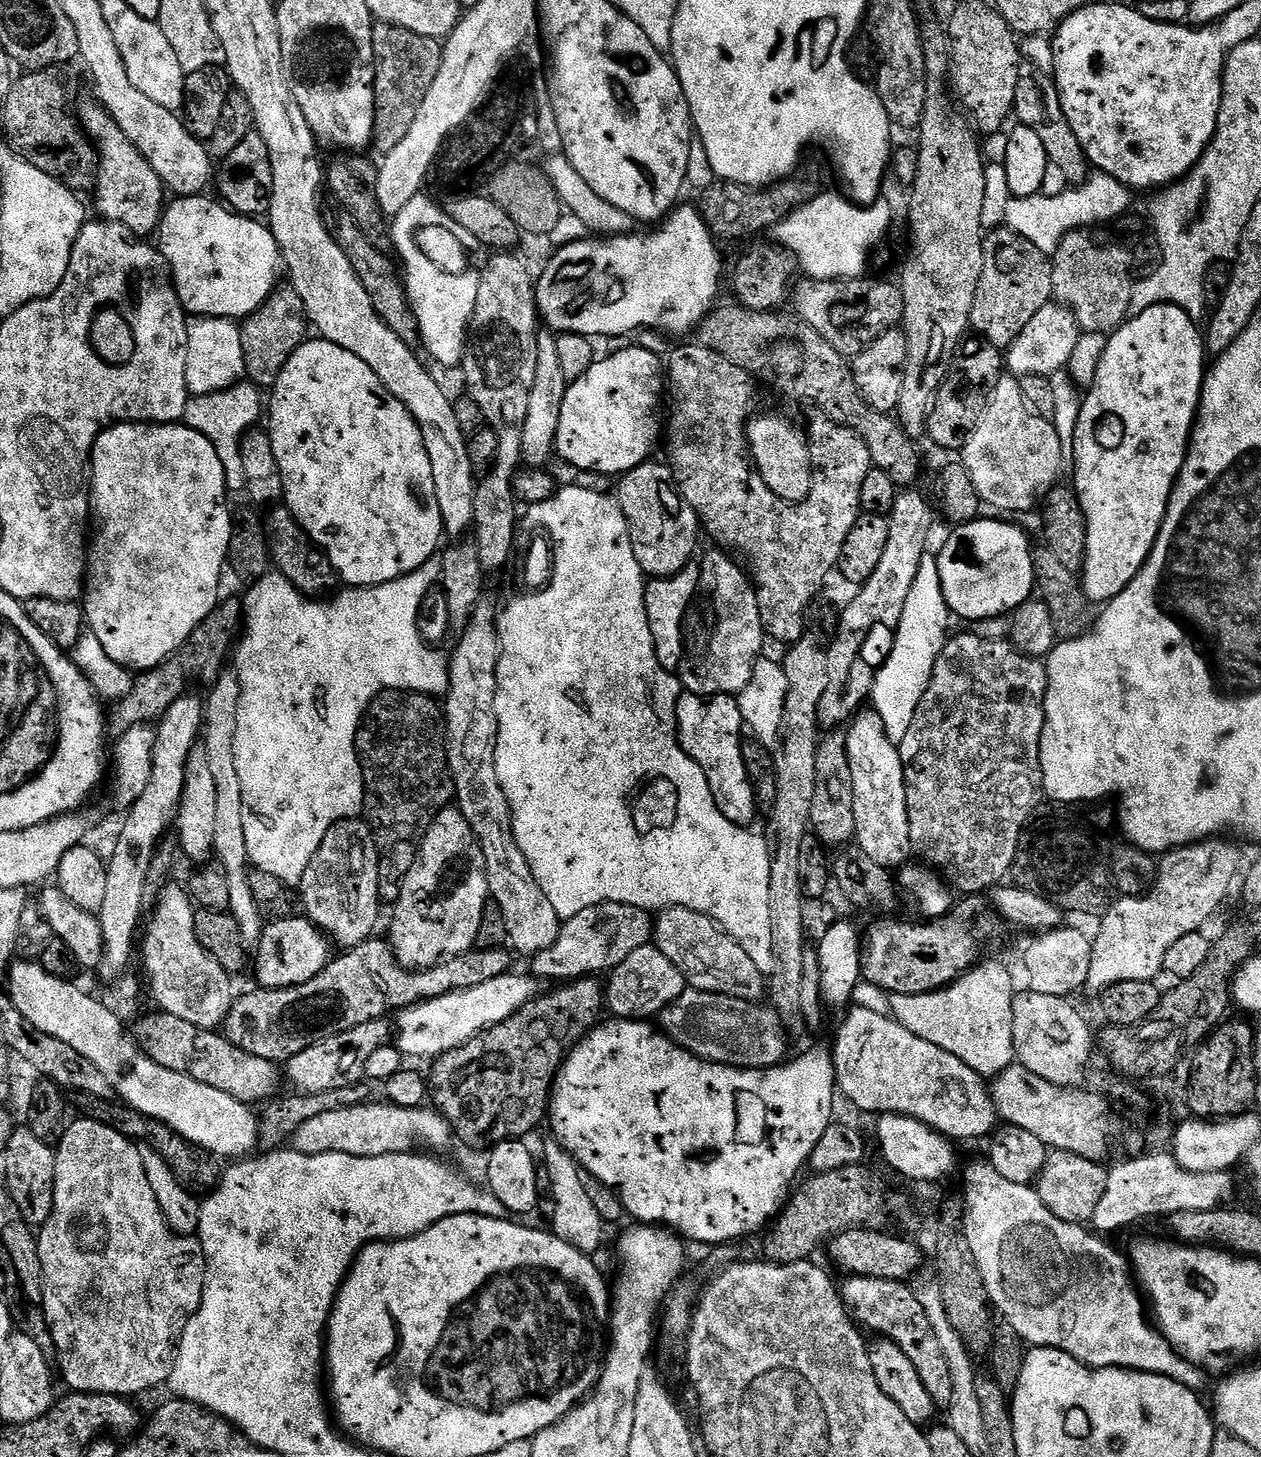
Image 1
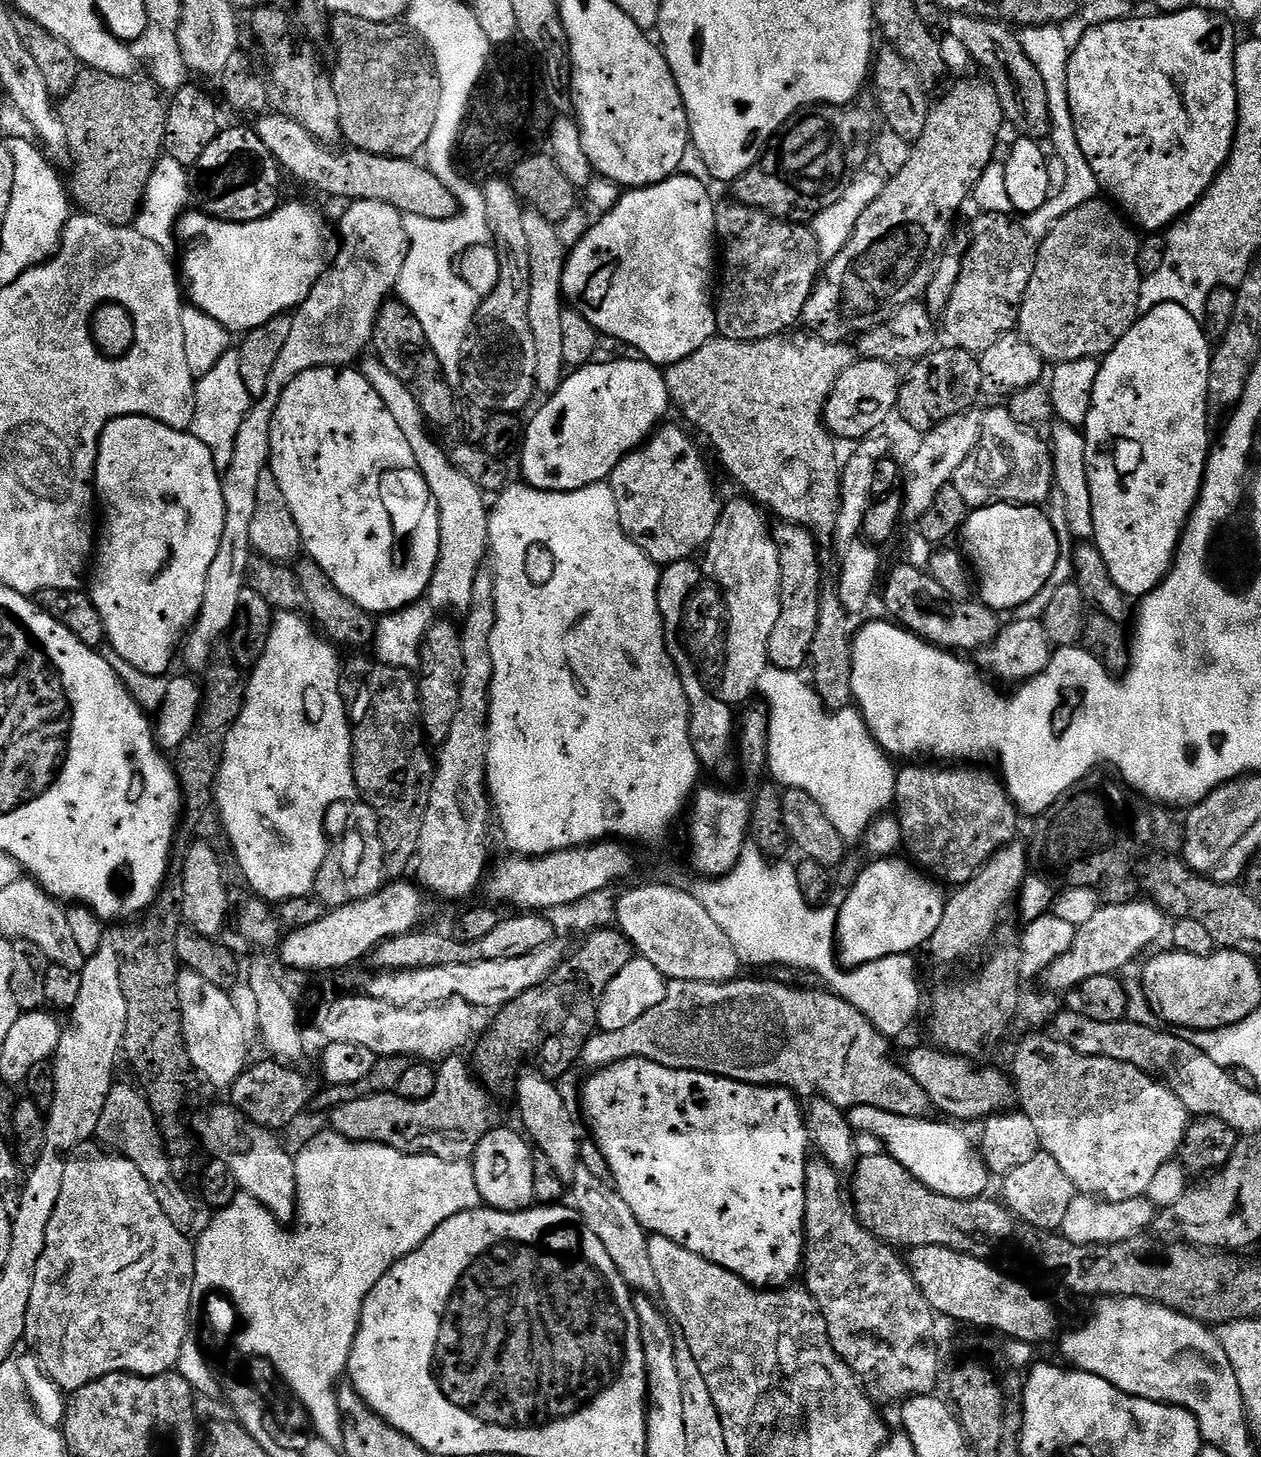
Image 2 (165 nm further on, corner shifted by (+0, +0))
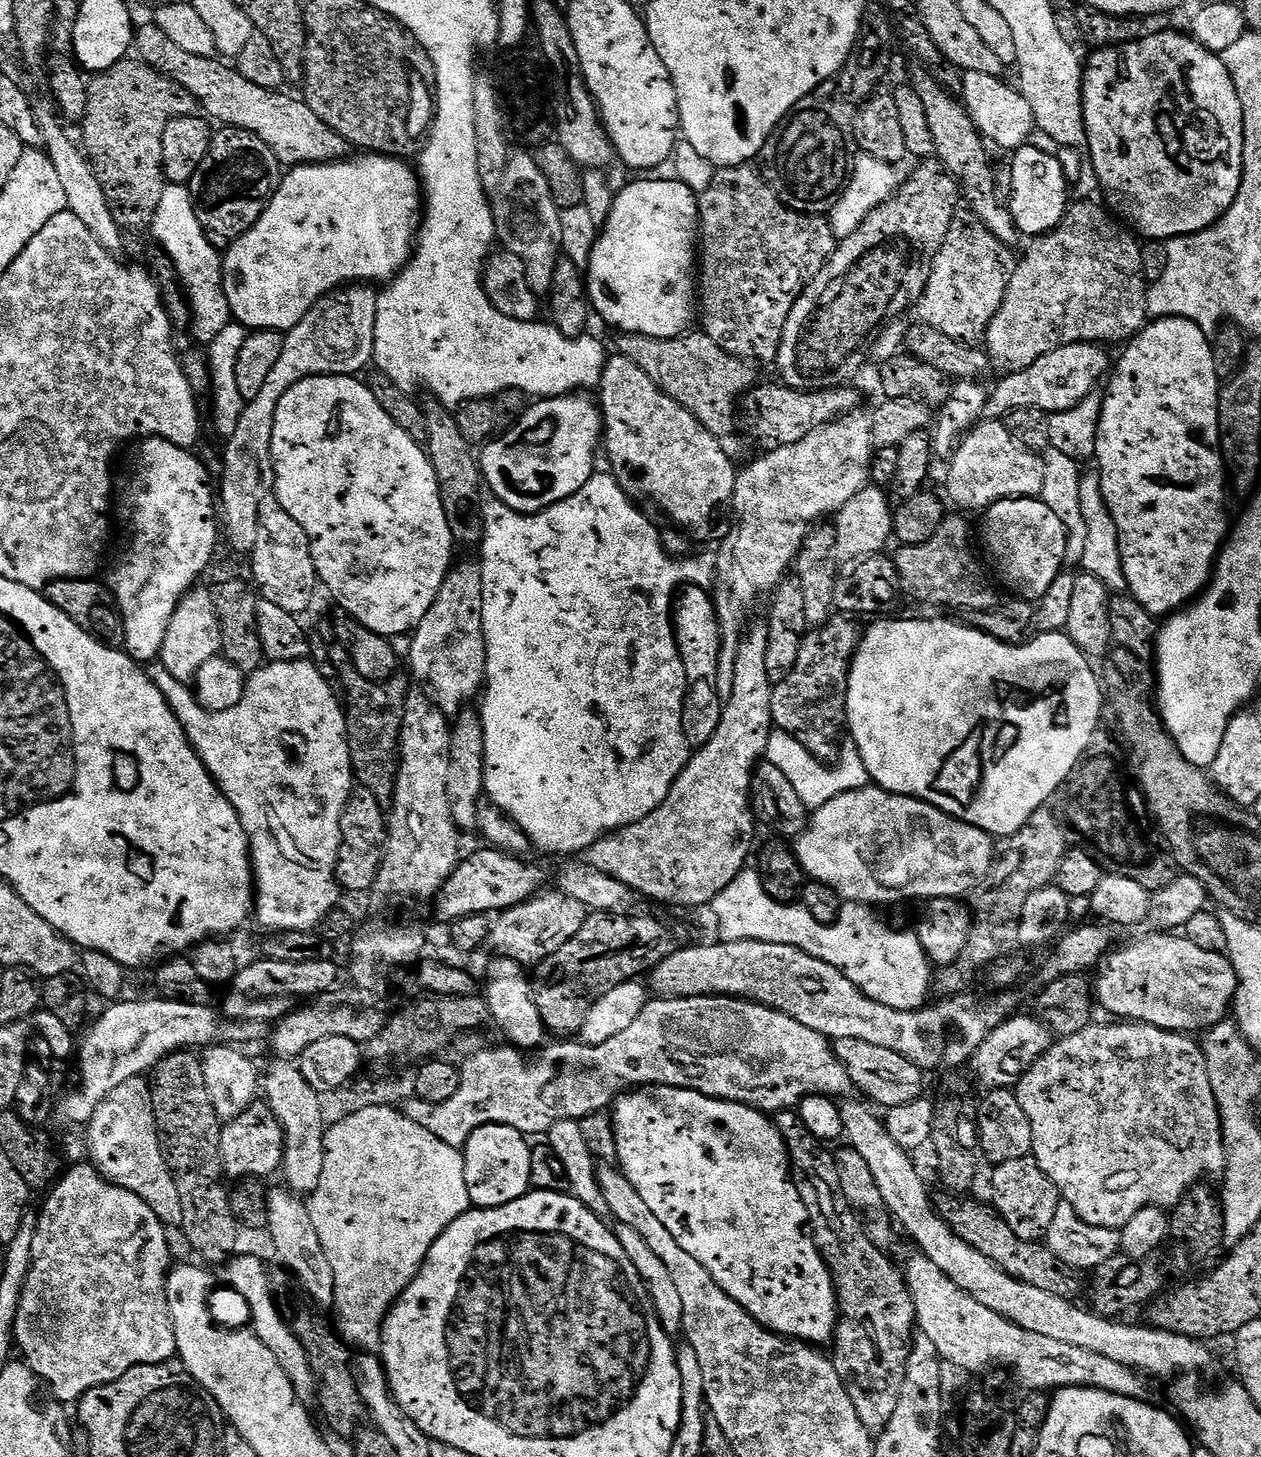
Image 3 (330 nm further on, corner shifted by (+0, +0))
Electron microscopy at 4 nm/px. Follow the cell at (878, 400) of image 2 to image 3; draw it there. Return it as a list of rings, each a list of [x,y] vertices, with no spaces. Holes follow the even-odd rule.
[[[783,383],[764,384],[751,389],[742,400],[742,420],[748,423],[752,436],[761,440],[765,449],[771,450],[781,444],[802,442],[806,434],[818,430],[832,421],[847,416],[859,409],[860,396],[852,386],[828,388],[825,392],[797,392]]]

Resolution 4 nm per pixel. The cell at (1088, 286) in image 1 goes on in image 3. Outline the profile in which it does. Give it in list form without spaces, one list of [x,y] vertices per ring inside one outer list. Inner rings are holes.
[[[1082,200],[1073,203],[1067,214],[1062,218],[1062,222],[1053,232],[1048,232],[1044,236],[1037,236],[1031,241],[1032,244],[1025,250],[1024,256],[1019,257],[1014,274],[1010,278],[1010,286],[1006,290],[1006,298],[1002,302],[1002,306],[998,310],[998,314],[994,314],[994,318],[988,327],[988,335],[986,337],[986,351],[990,357],[991,363],[996,364],[1005,373],[1017,372],[1018,370],[1026,370],[1026,366],[1034,366],[1034,362],[1038,362],[1038,358],[1042,358],[1046,354],[1050,354],[1050,350],[1058,350],[1062,346],[1070,346],[1071,344],[1102,344],[1107,345],[1108,340],[1121,340],[1127,342],[1149,323],[1148,315],[1148,290],[1149,281],[1144,278],[1142,270],[1142,254],[1140,253],[1141,241],[1107,207],[1099,208],[1096,202],[1092,200]]]

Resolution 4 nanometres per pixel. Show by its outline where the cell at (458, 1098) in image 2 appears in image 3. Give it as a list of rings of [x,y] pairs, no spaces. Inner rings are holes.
[[[678,996],[675,998],[652,998],[648,1005],[638,1014],[638,1019],[633,1022],[622,1034],[617,1034],[614,1038],[608,1039],[601,1044],[586,1044],[583,1042],[552,1042],[539,1049],[537,1060],[527,1060],[525,1053],[519,1048],[503,1046],[504,1048],[481,1047],[480,1051],[471,1053],[467,1057],[465,1064],[459,1065],[460,1081],[458,1090],[447,1100],[447,1102],[422,1102],[413,1098],[403,1105],[402,1111],[405,1116],[410,1118],[410,1122],[416,1122],[425,1130],[430,1130],[434,1138],[442,1138],[446,1146],[454,1146],[463,1149],[464,1144],[482,1126],[491,1124],[501,1124],[510,1126],[514,1130],[524,1133],[525,1137],[533,1138],[539,1134],[547,1134],[550,1126],[559,1120],[579,1120],[586,1114],[603,1112],[611,1109],[616,1101],[620,1099],[625,1090],[635,1090],[645,1086],[670,1086],[671,1088],[692,1088],[695,1092],[701,1092],[703,1096],[712,1096],[715,1100],[729,1100],[735,1104],[745,1104],[751,1108],[756,1108],[765,1114],[775,1114],[785,1110],[795,1109],[808,1096],[822,1095],[833,1098],[844,1098],[849,1095],[848,1091],[853,1091],[854,1085],[850,1074],[842,1066],[842,1062],[836,1057],[836,1049],[833,1041],[827,1036],[818,1034],[818,1030],[810,1030],[810,1026],[802,1026],[802,1022],[794,1022],[786,1014],[776,1012],[765,1004],[756,1004],[753,1000],[742,1000],[738,996]]]

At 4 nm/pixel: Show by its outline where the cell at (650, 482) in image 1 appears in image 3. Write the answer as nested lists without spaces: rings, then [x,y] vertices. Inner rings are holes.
[[[609,355],[598,385],[599,392],[598,400],[604,418],[602,444],[606,452],[608,448],[608,460],[612,463],[611,475],[616,477],[625,492],[637,501],[649,500],[657,504],[673,520],[669,521],[687,533],[693,541],[723,540],[730,527],[730,509],[738,468],[732,465],[735,464],[733,457],[726,454],[720,441],[710,434],[710,430],[700,425],[690,410],[667,396],[664,389],[652,381],[650,374],[646,374],[646,370],[642,370],[642,366],[635,364],[628,356]]]

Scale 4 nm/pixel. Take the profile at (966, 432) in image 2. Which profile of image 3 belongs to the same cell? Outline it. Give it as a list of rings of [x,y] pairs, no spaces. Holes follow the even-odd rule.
[[[1102,344],[1062,346],[1038,358],[1038,362],[1034,362],[1034,366],[1026,366],[1026,370],[1001,375],[1002,378],[997,382],[996,389],[993,387],[988,393],[983,419],[1004,420],[1016,408],[1037,408],[1053,414],[1066,412],[1078,406],[1087,395],[1097,391],[1102,381],[1109,375],[1114,360],[1113,357],[1108,357],[1108,350]]]

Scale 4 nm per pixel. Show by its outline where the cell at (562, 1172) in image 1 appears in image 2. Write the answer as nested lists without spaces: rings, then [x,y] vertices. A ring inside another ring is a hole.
[[[525,1071],[514,1085],[514,1097],[516,1096],[516,1104],[520,1107],[520,1120],[525,1128],[523,1131],[534,1145],[535,1151],[546,1154],[546,1158],[550,1158],[558,1178],[571,1182],[577,1168],[580,1167],[581,1125],[578,1120],[576,1125],[576,1120],[572,1117],[563,1094],[552,1085],[555,1083],[549,1077],[539,1071],[527,1072]]]

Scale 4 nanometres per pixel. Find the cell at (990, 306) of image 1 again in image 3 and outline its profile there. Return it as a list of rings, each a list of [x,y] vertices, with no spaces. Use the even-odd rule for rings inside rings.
[[[957,211],[955,218],[952,219],[950,230],[930,266],[930,278],[926,282],[926,290],[918,301],[919,323],[934,326],[934,330],[942,330],[942,334],[954,338],[954,342],[975,345],[983,341],[988,335],[988,327],[994,314],[998,314],[1006,298],[1010,278],[1018,263],[1017,253],[1014,254],[1012,251],[1009,245],[1002,243],[994,234],[990,234],[990,230],[986,230],[986,226],[973,212]]]

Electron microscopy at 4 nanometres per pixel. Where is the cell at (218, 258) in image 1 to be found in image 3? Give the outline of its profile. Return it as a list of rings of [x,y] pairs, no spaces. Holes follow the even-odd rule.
[[[356,154],[356,157],[354,156],[333,163],[301,164],[299,167],[293,167],[281,179],[280,187],[272,195],[272,200],[268,203],[268,209],[262,214],[262,218],[258,218],[258,222],[249,232],[242,234],[227,245],[222,256],[224,289],[226,290],[226,298],[230,298],[230,310],[235,323],[242,324],[249,330],[273,328],[275,332],[287,333],[288,329],[298,322],[302,322],[302,318],[318,303],[321,296],[336,288],[343,288],[357,282],[391,281],[392,277],[397,276],[412,259],[414,241],[418,235],[418,213],[422,208],[422,185],[419,175],[414,171],[413,165],[412,168],[408,165],[411,163],[394,156],[379,154]]]

